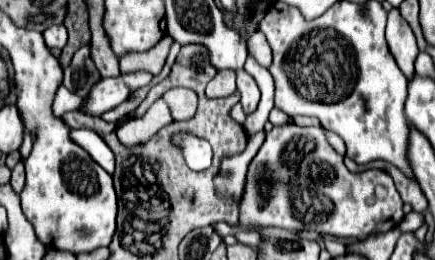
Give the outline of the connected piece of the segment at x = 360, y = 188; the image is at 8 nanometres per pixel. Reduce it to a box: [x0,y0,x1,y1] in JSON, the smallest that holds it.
[214,124,403,240]

